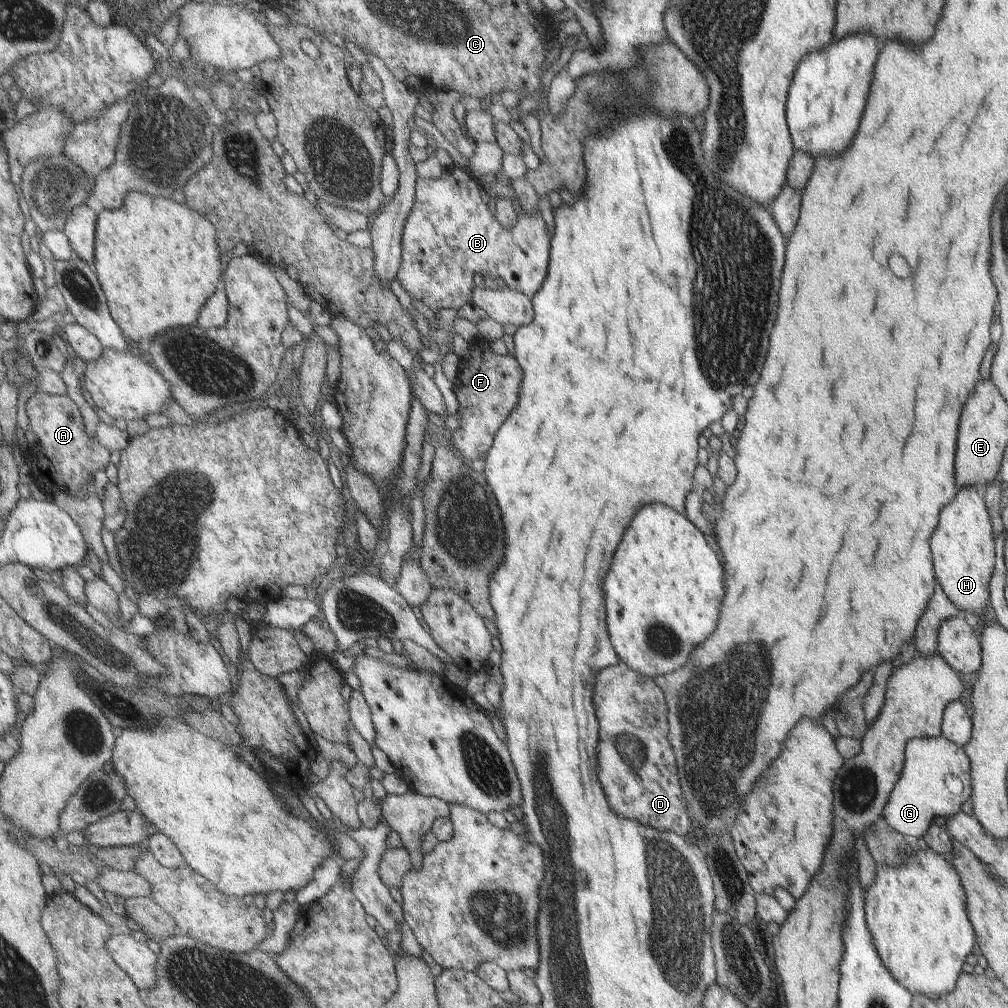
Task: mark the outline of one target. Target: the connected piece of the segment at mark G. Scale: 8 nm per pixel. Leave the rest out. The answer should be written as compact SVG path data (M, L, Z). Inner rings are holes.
M943 736L912 739L905 747L905 758L899 782L882 810L883 822L895 836L902 835L920 841L933 818L949 819L960 812L961 805L970 798L970 761L961 746Z

